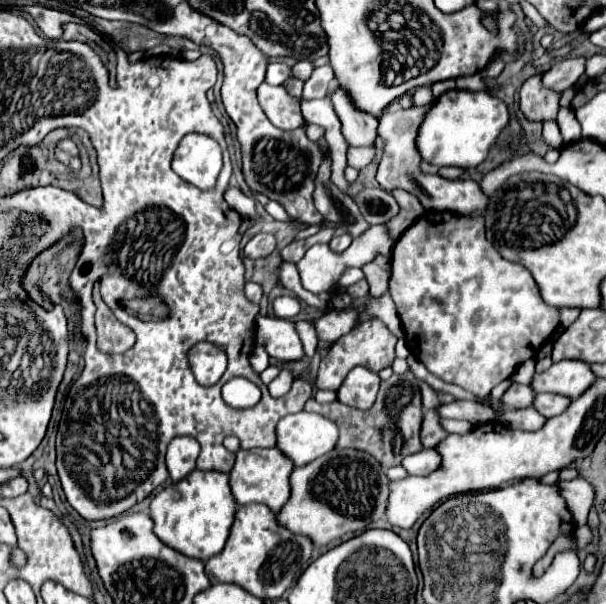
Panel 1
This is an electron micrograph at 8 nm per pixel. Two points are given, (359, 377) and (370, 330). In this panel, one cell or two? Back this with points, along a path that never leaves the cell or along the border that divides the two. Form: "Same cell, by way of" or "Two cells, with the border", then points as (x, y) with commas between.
Two cells, with the border (337, 391), (354, 366), (365, 366), (368, 370), (378, 373)

